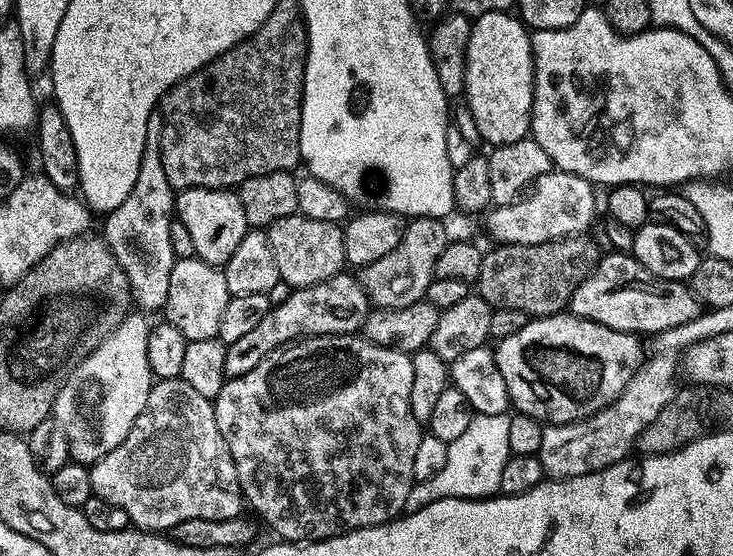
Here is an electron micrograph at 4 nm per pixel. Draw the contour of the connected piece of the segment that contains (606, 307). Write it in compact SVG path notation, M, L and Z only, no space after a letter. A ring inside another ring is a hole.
M615 250L609 251L609 256L601 255L583 282L577 286L572 294L570 303L571 315L582 320L598 322L602 326L610 326L610 330L623 332L668 332L671 333L678 326L690 322L695 316L700 315L702 306L688 289L687 283L678 280L663 280L646 272L635 256Z

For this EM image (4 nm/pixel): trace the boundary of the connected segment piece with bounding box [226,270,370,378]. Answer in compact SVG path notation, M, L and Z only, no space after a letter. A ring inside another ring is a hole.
M341 270L337 276L326 278L314 286L289 291L286 302L273 304L272 309L252 327L238 342L228 345L226 350L226 377L250 374L262 358L275 348L282 348L306 336L346 336L363 329L364 320L370 311L370 301L363 285L355 275L347 276Z

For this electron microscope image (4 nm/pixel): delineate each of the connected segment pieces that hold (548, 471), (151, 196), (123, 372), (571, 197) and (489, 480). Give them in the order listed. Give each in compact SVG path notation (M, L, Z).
M656 352L645 359L633 373L620 397L585 420L569 424L549 424L542 434L539 458L545 477L569 480L582 474L594 474L620 460L629 459L631 448L637 447L640 435L662 414L662 410L676 397L676 356L672 352Z
M159 111L150 114L146 126L146 142L142 150L142 166L138 166L138 182L130 190L130 198L122 202L114 211L107 213L102 229L104 241L110 246L118 266L126 270L130 282L132 299L140 310L148 308L163 309L166 302L166 290L170 290L170 270L174 257L170 250L170 226L174 219L174 190L166 182L166 170L162 170L160 153L160 131L164 119Z
M140 310L129 311L128 316L94 350L82 361L68 376L68 381L62 386L62 390L56 399L56 405L52 407L52 416L66 430L66 438L70 438L70 457L77 464L89 466L101 460L114 446L118 446L130 434L138 414L146 406L146 398L150 398L150 390L154 383L154 377L150 370L150 358L146 358L146 342L150 331L150 320Z
M553 170L542 174L532 183L531 190L525 191L520 199L509 204L497 204L487 213L488 232L493 236L493 241L502 244L537 244L561 240L567 236L578 236L587 233L592 219L596 216L597 189L588 180L582 179L578 174L570 174Z
M476 414L473 415L470 426L466 426L466 431L454 438L454 442L448 444L446 454L446 466L434 474L434 478L426 478L413 483L408 495L408 512L422 510L424 504L438 502L442 496L458 496L461 498L487 498L497 495L500 492L502 482L502 466L506 466L510 455L510 422L505 414Z

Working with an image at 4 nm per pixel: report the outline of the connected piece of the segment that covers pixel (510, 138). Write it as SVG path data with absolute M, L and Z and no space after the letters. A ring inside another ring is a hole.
M506 11L475 17L470 30L470 46L466 50L464 96L485 145L518 142L529 135L533 82L532 38L519 15Z

